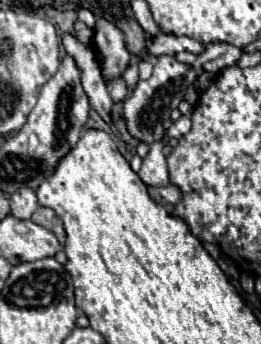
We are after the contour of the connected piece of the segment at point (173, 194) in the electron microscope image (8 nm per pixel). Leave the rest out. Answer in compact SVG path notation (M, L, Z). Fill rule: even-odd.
M168 185L168 187L148 187L150 195L154 201L162 203L162 205L170 205L170 209L182 199L182 193L176 185Z

